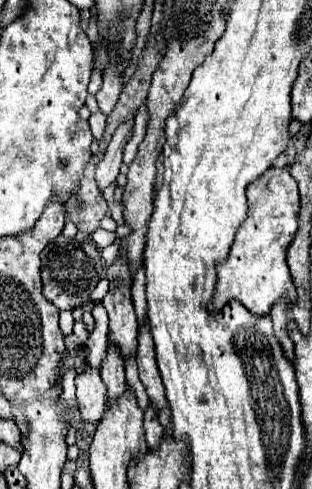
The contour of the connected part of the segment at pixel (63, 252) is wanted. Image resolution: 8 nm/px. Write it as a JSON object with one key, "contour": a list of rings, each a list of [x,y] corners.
{"contour":[[[59,235],[41,251],[43,297],[51,301],[57,309],[75,309],[85,305],[89,301],[89,293],[95,289],[101,275],[103,275],[103,261],[91,241],[83,243]]]}

